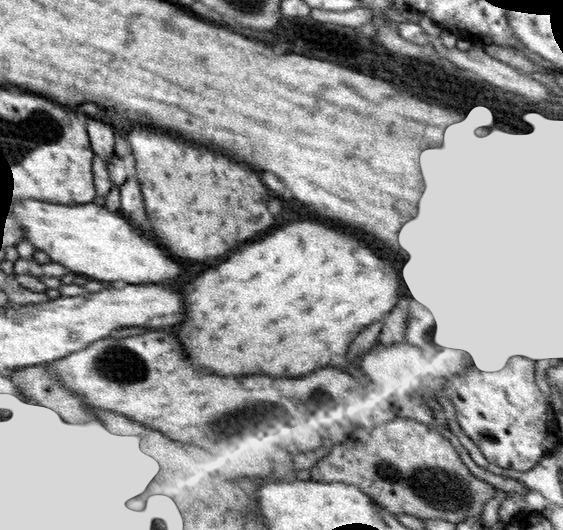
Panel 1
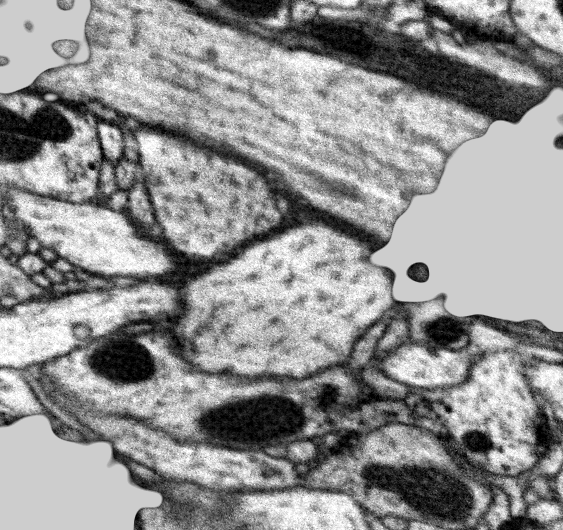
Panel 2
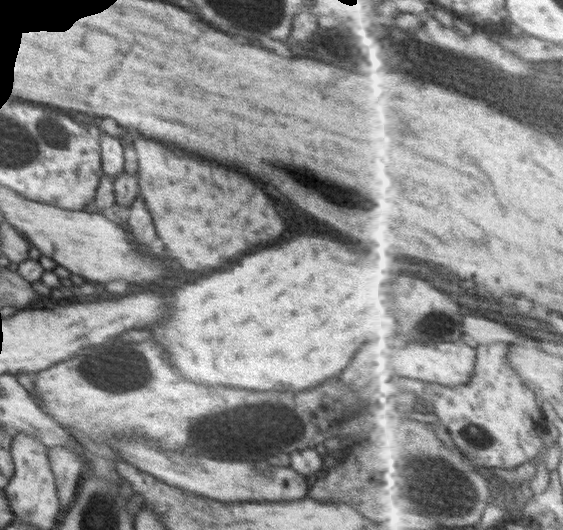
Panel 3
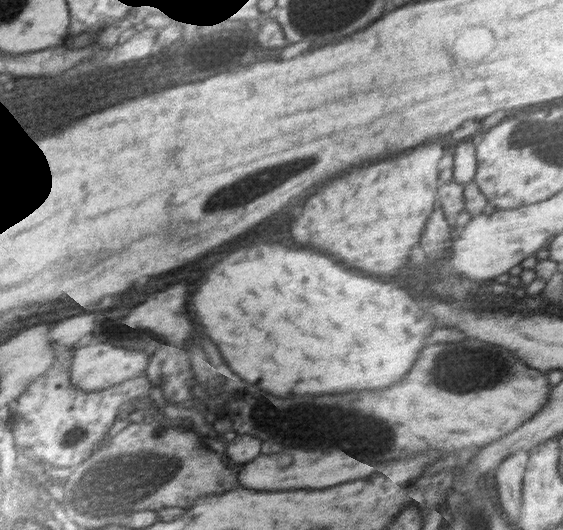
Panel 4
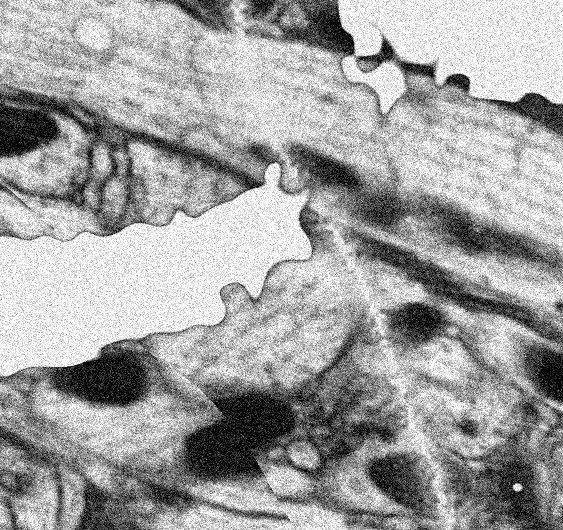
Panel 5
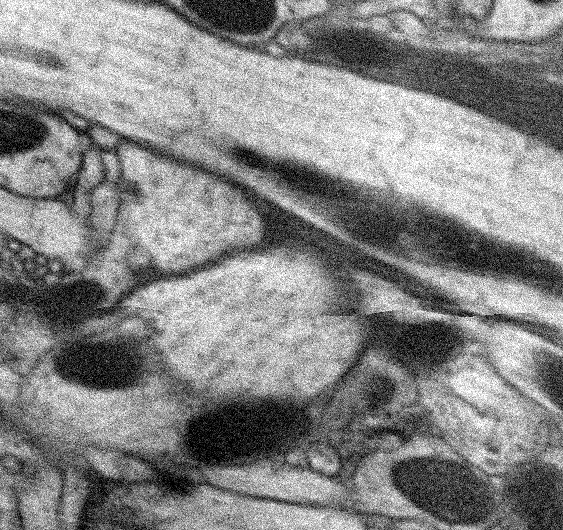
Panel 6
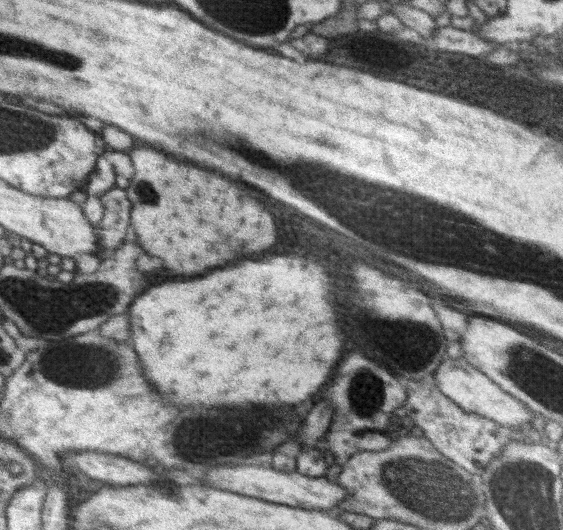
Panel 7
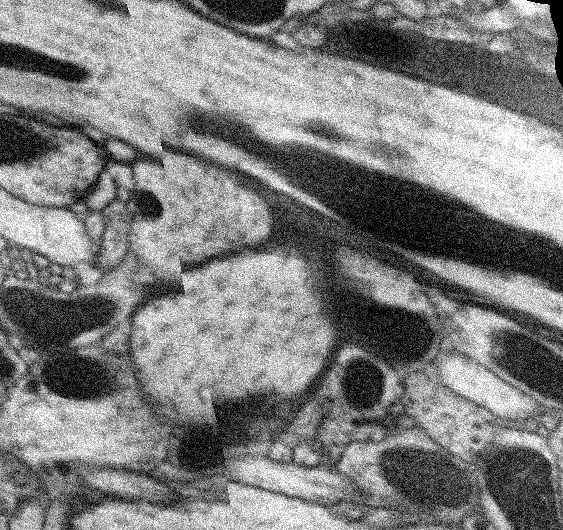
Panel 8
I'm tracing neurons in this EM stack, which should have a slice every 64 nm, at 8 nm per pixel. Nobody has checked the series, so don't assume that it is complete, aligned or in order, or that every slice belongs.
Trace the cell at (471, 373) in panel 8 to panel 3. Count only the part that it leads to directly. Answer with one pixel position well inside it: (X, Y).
(449, 365)

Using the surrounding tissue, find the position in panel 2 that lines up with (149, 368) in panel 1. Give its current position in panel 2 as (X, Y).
(157, 364)

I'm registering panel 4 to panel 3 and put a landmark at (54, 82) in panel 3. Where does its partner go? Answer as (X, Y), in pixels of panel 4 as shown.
(520, 82)

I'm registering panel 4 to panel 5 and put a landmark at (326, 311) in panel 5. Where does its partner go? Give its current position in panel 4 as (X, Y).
(242, 321)

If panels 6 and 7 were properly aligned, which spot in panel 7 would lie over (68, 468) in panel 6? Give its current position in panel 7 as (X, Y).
(54, 468)

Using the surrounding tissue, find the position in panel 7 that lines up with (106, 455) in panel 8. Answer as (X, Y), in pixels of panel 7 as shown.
(103, 444)

